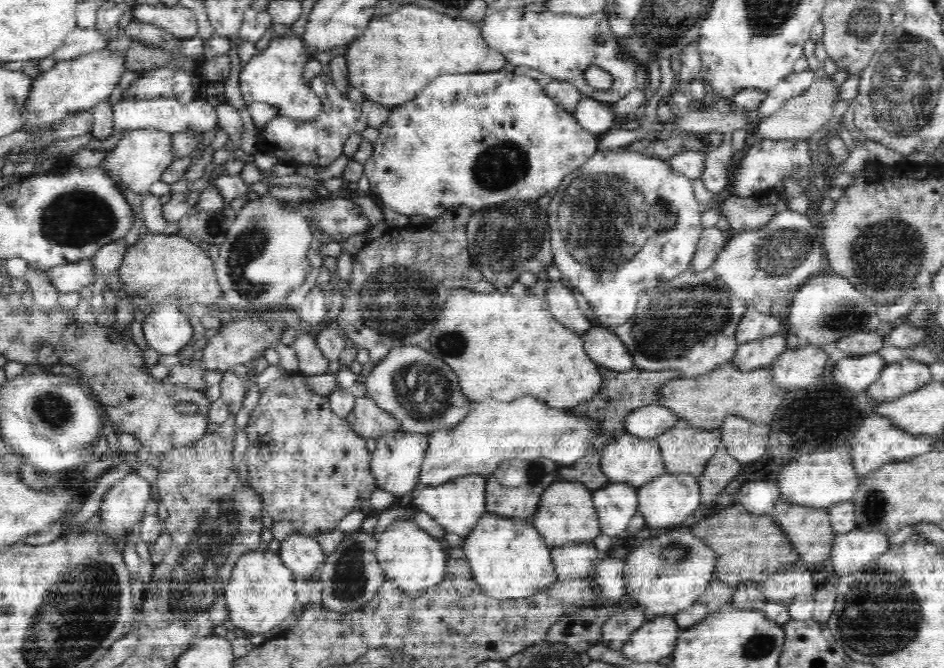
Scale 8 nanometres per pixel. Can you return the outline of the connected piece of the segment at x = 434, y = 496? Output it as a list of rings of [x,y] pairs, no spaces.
[[[466,474],[453,478],[441,485],[425,486],[412,491],[411,507],[418,512],[430,514],[446,532],[454,536],[468,536],[478,524],[486,510],[487,476],[482,474]]]

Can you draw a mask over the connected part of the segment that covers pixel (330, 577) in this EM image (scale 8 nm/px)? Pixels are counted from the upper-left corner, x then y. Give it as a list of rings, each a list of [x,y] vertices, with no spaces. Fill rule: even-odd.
[[[357,530],[350,534],[345,534],[344,540],[338,548],[325,556],[325,561],[318,572],[318,580],[324,584],[322,590],[321,603],[324,608],[334,612],[350,612],[362,608],[370,598],[372,598],[386,580],[384,569],[377,559],[378,535],[363,533]],[[360,596],[360,598],[354,598]]]

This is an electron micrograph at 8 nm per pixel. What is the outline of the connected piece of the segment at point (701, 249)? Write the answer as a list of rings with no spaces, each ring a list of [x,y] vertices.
[[[715,226],[704,228],[700,236],[700,242],[698,242],[697,252],[692,258],[689,269],[691,271],[710,269],[721,250],[732,240],[734,234],[733,230],[724,232]]]

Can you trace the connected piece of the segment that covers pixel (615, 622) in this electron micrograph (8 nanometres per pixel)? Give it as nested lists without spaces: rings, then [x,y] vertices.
[[[640,608],[617,610],[602,626],[604,645],[610,650],[621,650],[631,634],[646,622],[646,618]]]

